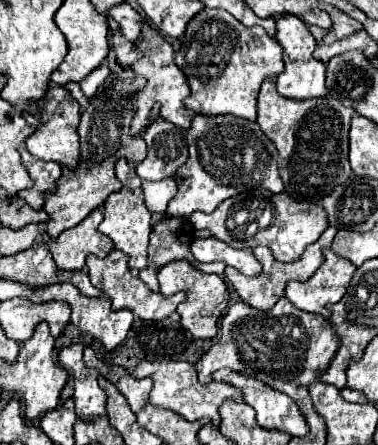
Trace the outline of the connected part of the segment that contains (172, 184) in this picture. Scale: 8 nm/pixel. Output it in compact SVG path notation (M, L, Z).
M162 179L162 181L142 181L146 207L154 213L164 213L170 199L176 195L176 181L174 179Z

